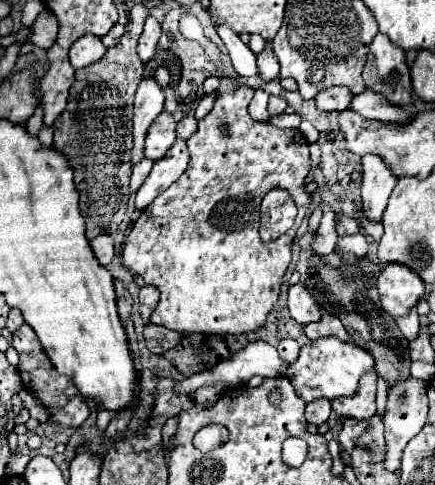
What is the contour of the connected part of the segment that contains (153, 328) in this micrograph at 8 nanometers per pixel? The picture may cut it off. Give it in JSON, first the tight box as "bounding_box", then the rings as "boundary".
{"bounding_box":[145,325,183,355],"boundary":[[[145,325],[145,343],[147,343],[147,349],[155,355],[163,355],[165,351],[173,349],[175,345],[179,345],[179,341],[183,339],[183,333],[177,333],[177,331],[171,331],[167,327],[159,327],[159,325]]]}

